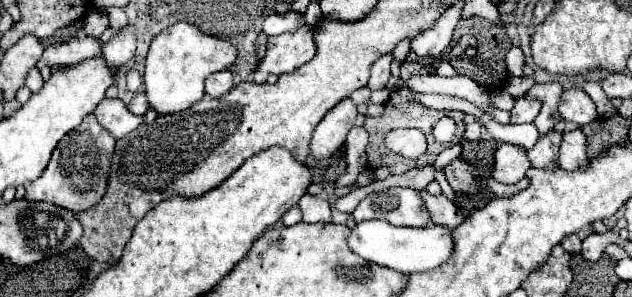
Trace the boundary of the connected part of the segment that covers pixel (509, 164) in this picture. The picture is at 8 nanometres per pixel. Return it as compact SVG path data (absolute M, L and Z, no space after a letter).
M503 143L495 153L495 169L493 179L501 183L517 183L525 177L525 173L531 169L531 161L527 157L527 151L519 145Z

